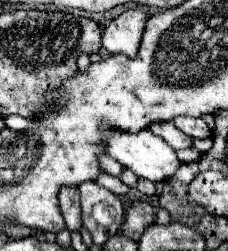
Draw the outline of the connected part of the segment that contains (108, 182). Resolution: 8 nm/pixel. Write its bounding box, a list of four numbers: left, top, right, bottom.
[95,174,129,196]

